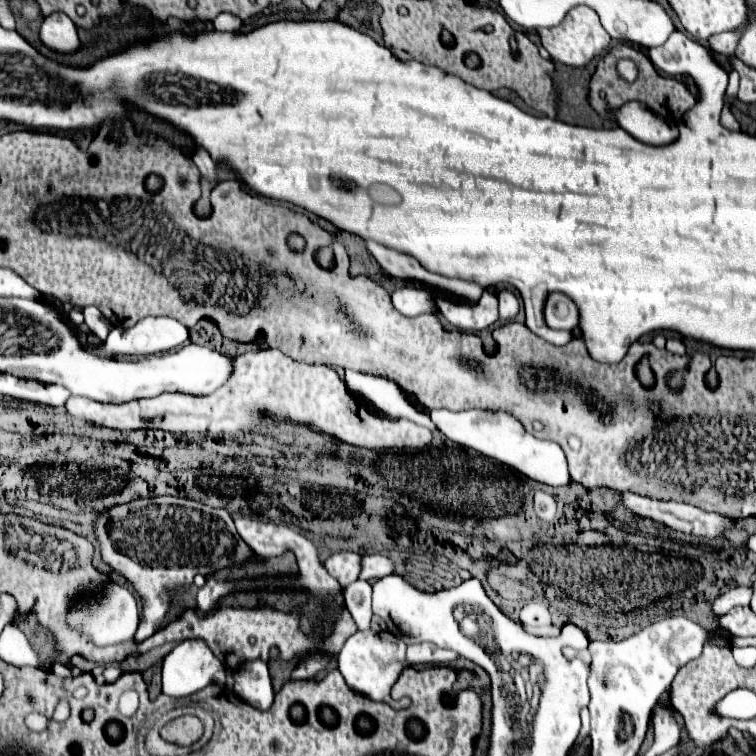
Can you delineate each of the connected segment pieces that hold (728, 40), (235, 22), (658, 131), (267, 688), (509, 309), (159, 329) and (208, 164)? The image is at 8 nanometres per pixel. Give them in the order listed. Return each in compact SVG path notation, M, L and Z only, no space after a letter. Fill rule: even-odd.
M723 32L723 34L715 34L711 36L709 40L709 48L717 54L725 54L725 56L731 56L735 46L737 46L737 40L739 40L739 32Z
M223 12L223 14L219 14L219 16L213 20L213 26L215 26L215 30L219 30L219 32L237 32L237 30L241 30L243 22L241 22L237 16Z
M627 102L615 112L617 124L627 130L633 138L646 144L667 145L679 138L679 130L675 124L669 124L661 116L653 114L641 102Z
M261 660L243 664L233 674L235 686L233 690L241 700L251 704L257 710L269 710L273 704L273 686L267 664Z
M501 288L497 292L497 298L499 298L499 316L501 316L501 322L509 322L517 316L519 312L519 300L517 296L513 294L511 288Z
M149 316L149 318L139 320L129 330L111 330L107 336L107 342L103 342L103 346L99 346L99 348L87 346L87 348L91 348L93 352L97 352L101 356L115 356L115 354L145 356L145 354L159 354L159 352L173 350L173 348L181 346L187 338L189 338L189 332L179 320L169 318L169 316Z
M195 146L191 160L197 164L197 168L201 170L201 174L203 174L205 178L215 180L215 162L211 160L209 152L207 152L203 146Z

